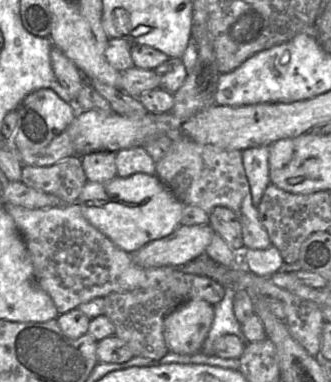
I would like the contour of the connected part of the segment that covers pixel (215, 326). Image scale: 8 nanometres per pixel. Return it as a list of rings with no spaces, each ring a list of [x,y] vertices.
[[[230,287],[224,288],[224,298],[218,304],[214,305],[214,320],[201,349],[201,353],[207,356],[214,356],[214,342],[222,335],[235,335],[240,339],[244,339],[241,324],[237,321],[233,310],[236,289]]]

